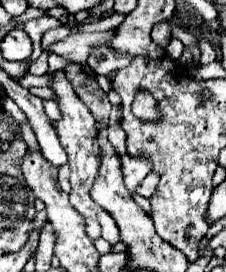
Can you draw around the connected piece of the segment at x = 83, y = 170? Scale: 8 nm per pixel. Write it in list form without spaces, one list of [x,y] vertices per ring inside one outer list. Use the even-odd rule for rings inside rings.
[[[55,71],[53,73],[53,85],[51,89],[57,93],[57,103],[61,107],[61,113],[63,113],[63,119],[53,123],[57,135],[59,135],[59,141],[65,149],[65,153],[69,155],[69,167],[71,167],[71,205],[83,215],[83,217],[89,217],[89,219],[95,219],[99,221],[103,233],[101,237],[107,239],[111,245],[119,243],[121,235],[117,231],[117,223],[113,223],[113,217],[103,209],[103,207],[97,207],[97,203],[93,203],[91,199],[91,187],[99,175],[99,163],[101,163],[101,147],[97,143],[97,129],[95,129],[95,119],[93,115],[89,113],[89,109],[79,101],[79,97],[75,95],[75,91],[71,89],[69,81],[65,79],[65,73],[63,71]]]

